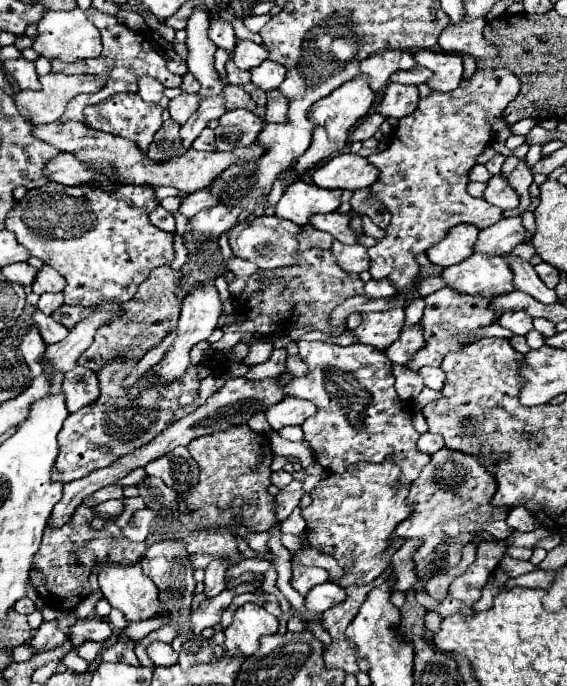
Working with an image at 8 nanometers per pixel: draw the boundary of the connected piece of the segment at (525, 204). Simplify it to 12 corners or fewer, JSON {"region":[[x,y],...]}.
{"region":[[521,161],[507,177],[521,203],[504,217],[518,216],[531,204],[528,188],[531,170]]}

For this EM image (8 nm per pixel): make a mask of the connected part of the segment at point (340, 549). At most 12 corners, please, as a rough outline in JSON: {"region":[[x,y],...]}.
{"region":[[393,458],[329,474],[301,512],[315,550],[369,584],[413,512]]}

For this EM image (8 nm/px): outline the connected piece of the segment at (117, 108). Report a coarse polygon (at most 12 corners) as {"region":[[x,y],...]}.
{"region":[[115,94],[85,108],[85,124],[133,140],[141,152],[161,128],[159,104]]}

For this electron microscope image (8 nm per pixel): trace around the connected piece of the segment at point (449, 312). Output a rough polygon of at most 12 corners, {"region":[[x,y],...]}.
{"region":[[443,288],[425,296],[425,346],[407,368],[439,366],[479,326],[483,298]]}

